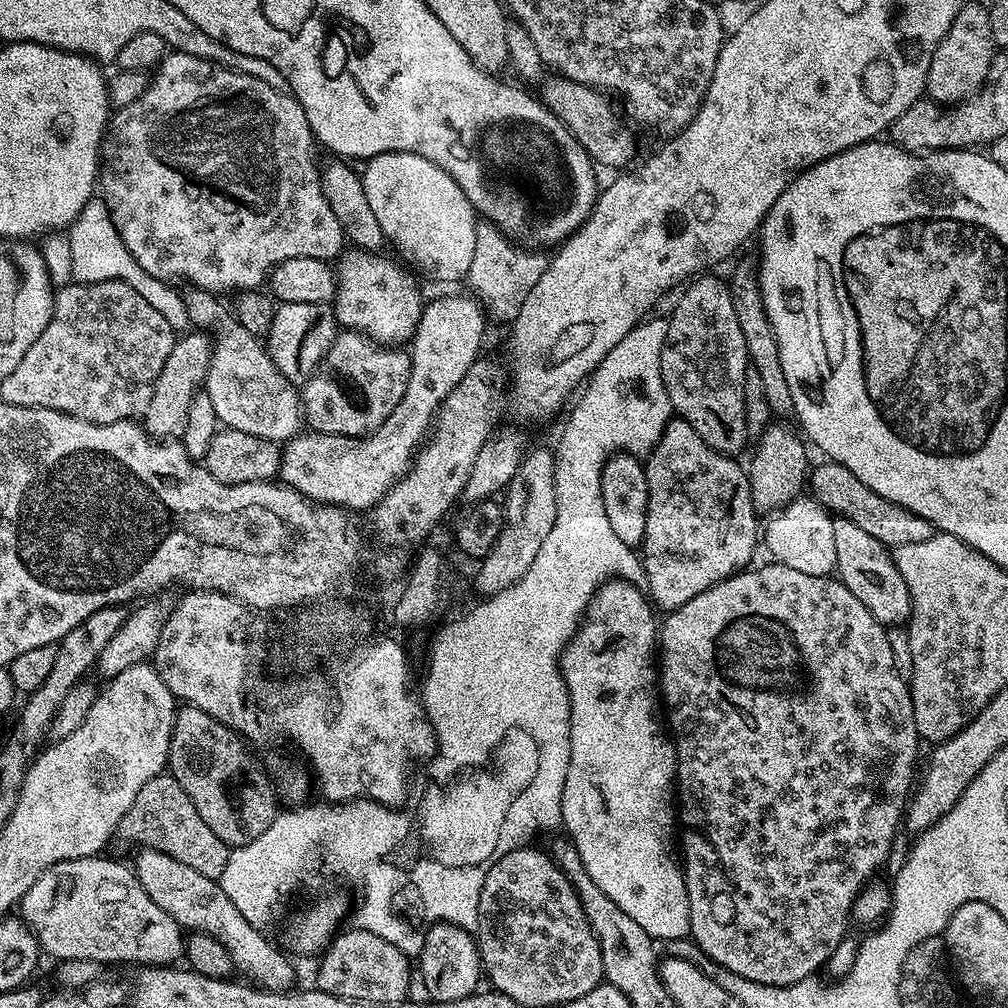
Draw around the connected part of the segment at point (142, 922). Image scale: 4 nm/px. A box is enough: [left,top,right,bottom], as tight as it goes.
[18,854,186,966]

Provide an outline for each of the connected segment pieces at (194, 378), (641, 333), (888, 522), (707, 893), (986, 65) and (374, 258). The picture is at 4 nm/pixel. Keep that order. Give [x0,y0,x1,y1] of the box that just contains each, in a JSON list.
[[142,330,213,442],[218,318,674,958],[810,462,934,550],[658,562,922,986],[927,2,997,106],[334,246,425,346]]

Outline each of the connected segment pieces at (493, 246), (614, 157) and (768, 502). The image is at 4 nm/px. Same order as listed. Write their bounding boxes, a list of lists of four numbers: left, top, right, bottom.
[[466,222,549,322],[538,74,636,170],[746,422,810,513]]

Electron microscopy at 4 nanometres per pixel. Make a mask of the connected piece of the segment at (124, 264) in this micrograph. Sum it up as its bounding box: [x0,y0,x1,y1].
[67,198,190,331]

